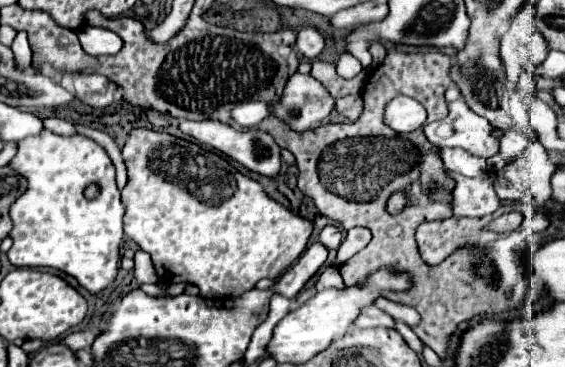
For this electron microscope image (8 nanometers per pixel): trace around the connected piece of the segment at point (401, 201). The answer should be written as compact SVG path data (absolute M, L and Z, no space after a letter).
M405 189L393 191L393 193L391 193L391 197L387 199L387 211L389 211L391 215L395 215L395 213L401 213L401 211L407 207L407 203L409 203L407 195L409 195L409 193L405 193Z

